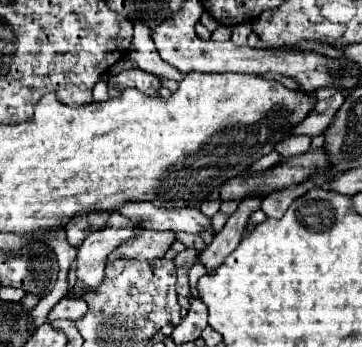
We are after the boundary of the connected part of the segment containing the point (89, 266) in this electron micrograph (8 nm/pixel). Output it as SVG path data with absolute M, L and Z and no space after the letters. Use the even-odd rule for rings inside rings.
M112 212L108 226L104 226L102 230L90 230L90 234L78 246L76 284L68 292L68 296L80 298L84 290L94 290L96 286L100 286L104 278L104 266L108 254L118 244L132 238L136 234L136 228L140 228L138 222L128 220L118 212Z

